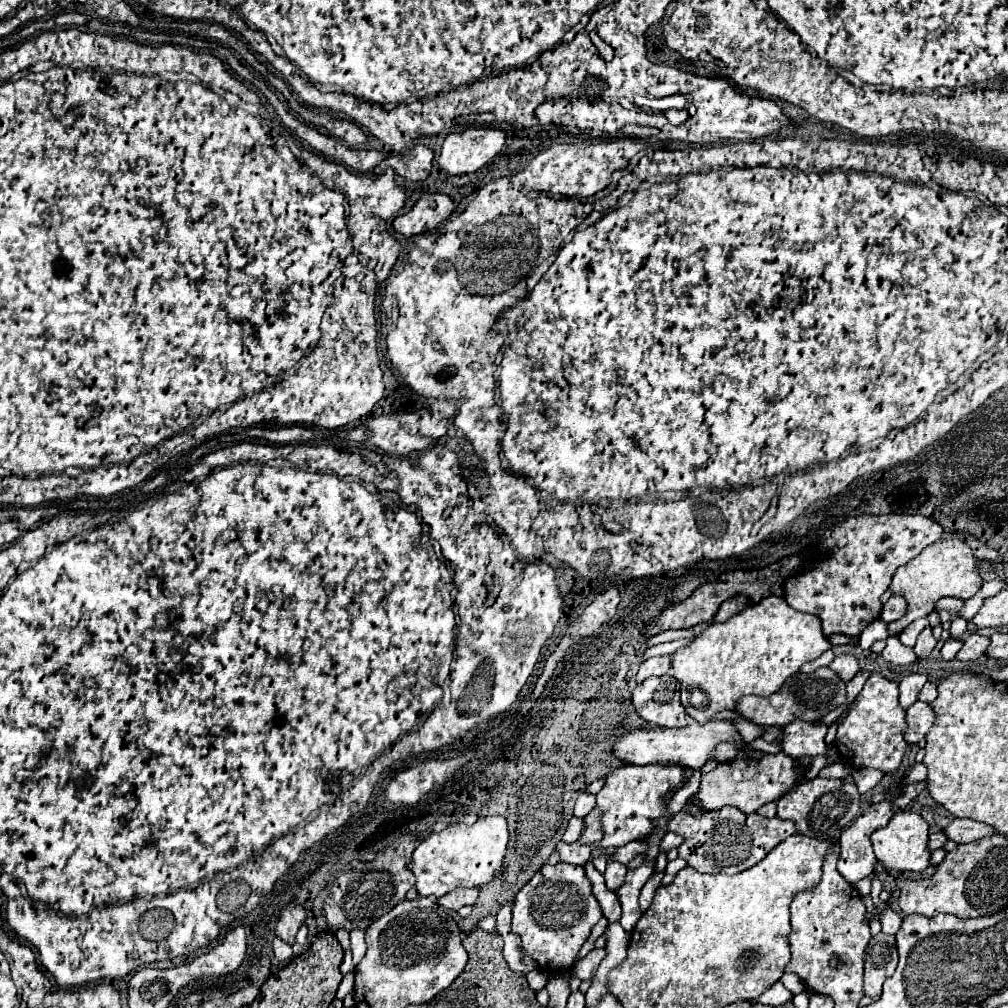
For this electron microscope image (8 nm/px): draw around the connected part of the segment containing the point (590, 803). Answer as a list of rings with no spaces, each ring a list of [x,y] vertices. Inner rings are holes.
[[[585,791],[579,793],[579,797],[575,801],[575,817],[579,817],[579,819],[587,817],[593,807],[595,807],[595,797],[589,795],[589,793],[585,793]]]

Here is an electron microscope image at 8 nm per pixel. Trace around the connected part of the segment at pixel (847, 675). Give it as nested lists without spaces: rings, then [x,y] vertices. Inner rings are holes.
[[[837,655],[829,667],[833,671],[837,671],[843,681],[851,681],[857,675],[857,671],[859,671],[859,663],[851,655]]]

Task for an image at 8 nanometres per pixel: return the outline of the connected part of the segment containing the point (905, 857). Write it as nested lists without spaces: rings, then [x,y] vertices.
[[[911,811],[905,813],[895,813],[887,827],[877,829],[871,835],[873,851],[875,857],[883,863],[885,869],[895,869],[895,871],[915,871],[921,873],[931,865],[931,851],[929,851],[929,823]]]

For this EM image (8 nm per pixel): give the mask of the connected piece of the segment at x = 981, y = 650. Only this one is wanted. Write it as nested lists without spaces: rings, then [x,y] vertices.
[[[971,633],[963,641],[963,647],[957,653],[957,659],[961,659],[961,661],[975,661],[979,657],[985,657],[987,655],[987,645],[989,645],[989,637],[981,637],[977,633]]]

